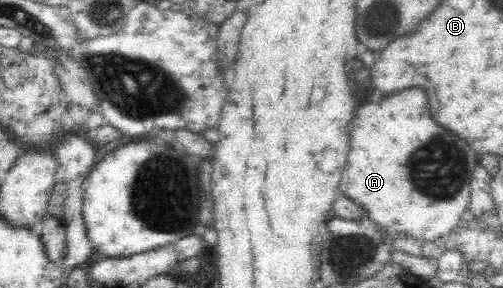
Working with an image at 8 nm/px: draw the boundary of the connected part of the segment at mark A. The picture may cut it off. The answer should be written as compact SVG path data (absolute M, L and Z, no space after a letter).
M403 90L403 92L399 92L399 94L393 94L393 96L389 96L387 100L383 100L381 104L371 104L371 100L369 99L369 104L365 104L365 106L361 106L357 112L355 112L355 116L353 116L353 120L351 120L351 136L348 142L348 152L347 152L347 162L345 170L343 170L341 184L339 184L339 190L341 190L341 194L343 194L343 197L348 198L351 200L351 202L354 202L355 204L358 204L362 211L364 212L364 217L369 219L375 226L377 226L383 233L388 235L388 237L395 241L399 236L403 235L403 238L415 238L415 240L420 240L423 242L433 242L433 240L437 240L437 238L441 238L443 234L447 234L447 232L450 232L462 221L462 216L465 214L465 211L468 210L468 206L470 203L470 196L471 196L471 187L470 187L470 180L472 172L477 168L479 165L479 156L475 156L475 152L461 140L461 138L455 138L453 134L449 134L447 130L443 130L443 128L439 128L431 118L429 118L429 110L427 110L427 98L425 98L425 94L421 92L421 90Z

